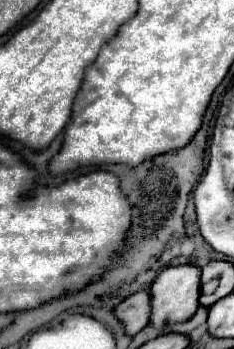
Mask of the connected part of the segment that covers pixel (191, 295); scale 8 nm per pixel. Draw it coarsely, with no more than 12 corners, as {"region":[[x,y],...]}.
{"region":[[165,268],[151,284],[149,324],[189,320],[201,270]]}

